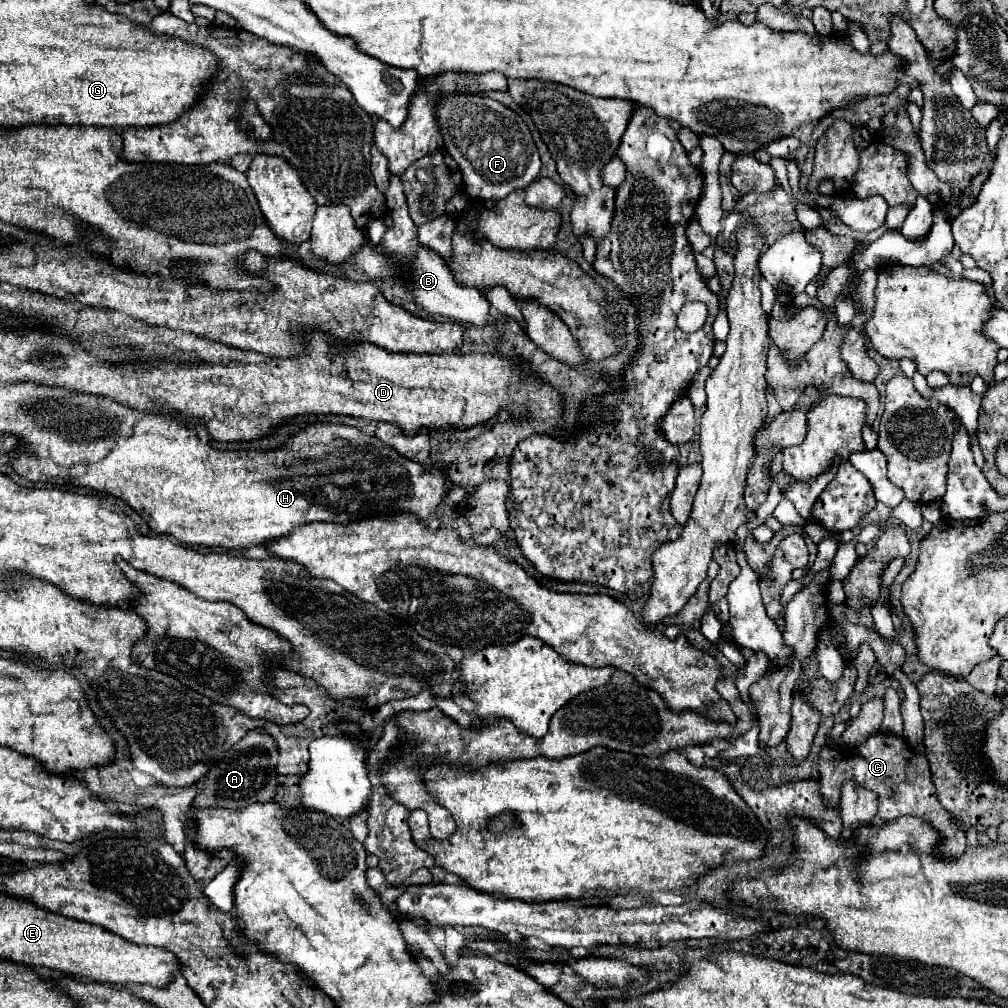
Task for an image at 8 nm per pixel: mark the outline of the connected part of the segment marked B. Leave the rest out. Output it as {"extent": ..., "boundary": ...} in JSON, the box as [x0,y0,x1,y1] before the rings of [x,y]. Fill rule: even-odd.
{"extent":[376,176,490,328],"boundary":[[[398,176],[390,178],[390,188],[386,190],[386,206],[388,206],[388,214],[392,218],[392,226],[386,228],[382,240],[376,244],[376,248],[394,262],[394,266],[398,270],[398,280],[404,284],[406,296],[428,314],[440,314],[440,316],[460,322],[460,324],[484,328],[490,318],[490,302],[476,288],[466,288],[464,284],[458,284],[458,280],[456,280],[454,272],[450,270],[450,266],[446,264],[446,260],[432,248],[418,242],[418,236],[416,236],[418,228],[414,226],[414,222],[408,216],[408,206],[406,206],[406,198],[404,198]]]}

